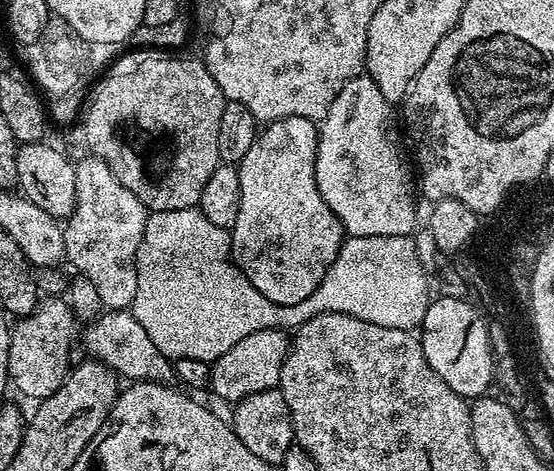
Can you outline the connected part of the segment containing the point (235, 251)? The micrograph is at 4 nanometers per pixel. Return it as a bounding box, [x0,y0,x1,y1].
[230,117,344,305]

